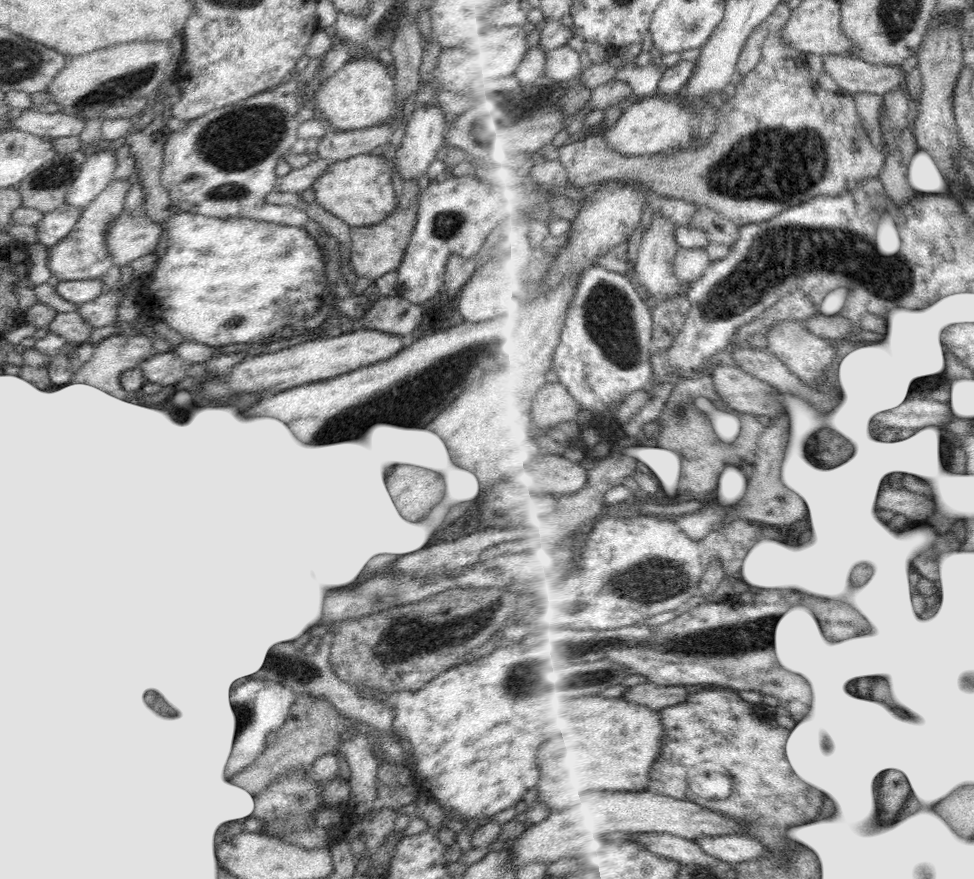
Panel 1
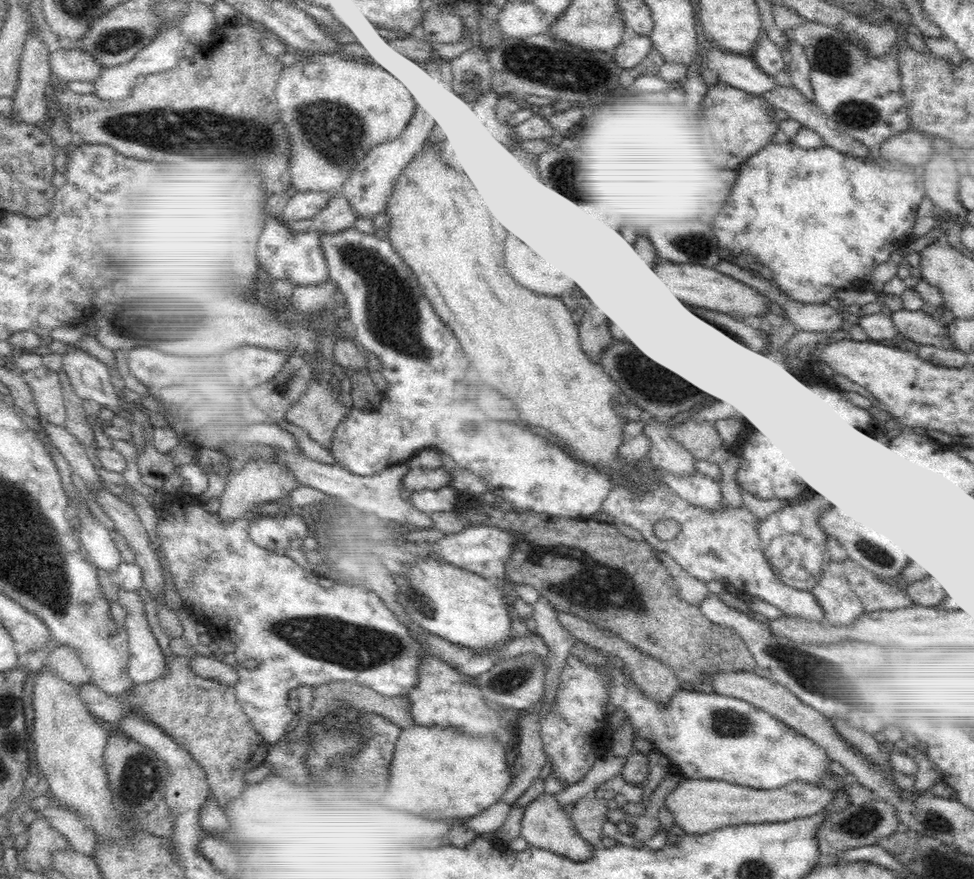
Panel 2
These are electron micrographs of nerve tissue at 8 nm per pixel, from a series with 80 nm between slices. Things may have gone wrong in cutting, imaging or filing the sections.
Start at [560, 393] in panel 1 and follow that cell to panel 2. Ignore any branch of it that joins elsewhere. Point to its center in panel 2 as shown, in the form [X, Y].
[498, 408]

